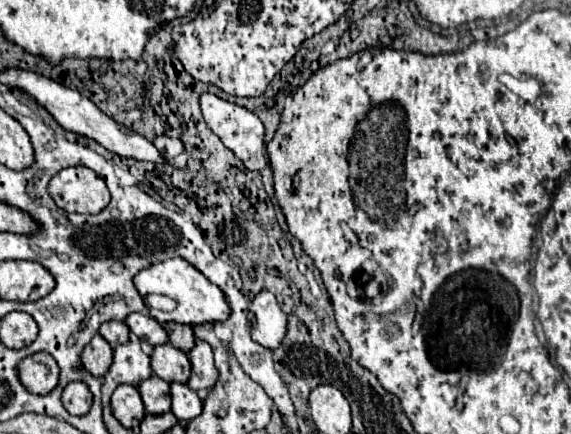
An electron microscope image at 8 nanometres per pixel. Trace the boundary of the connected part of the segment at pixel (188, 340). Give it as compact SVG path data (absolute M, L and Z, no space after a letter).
M166 322L166 324L164 324L164 330L166 330L168 336L170 336L170 344L176 346L178 350L190 352L190 350L194 348L196 336L194 336L192 326L178 324L178 322Z

